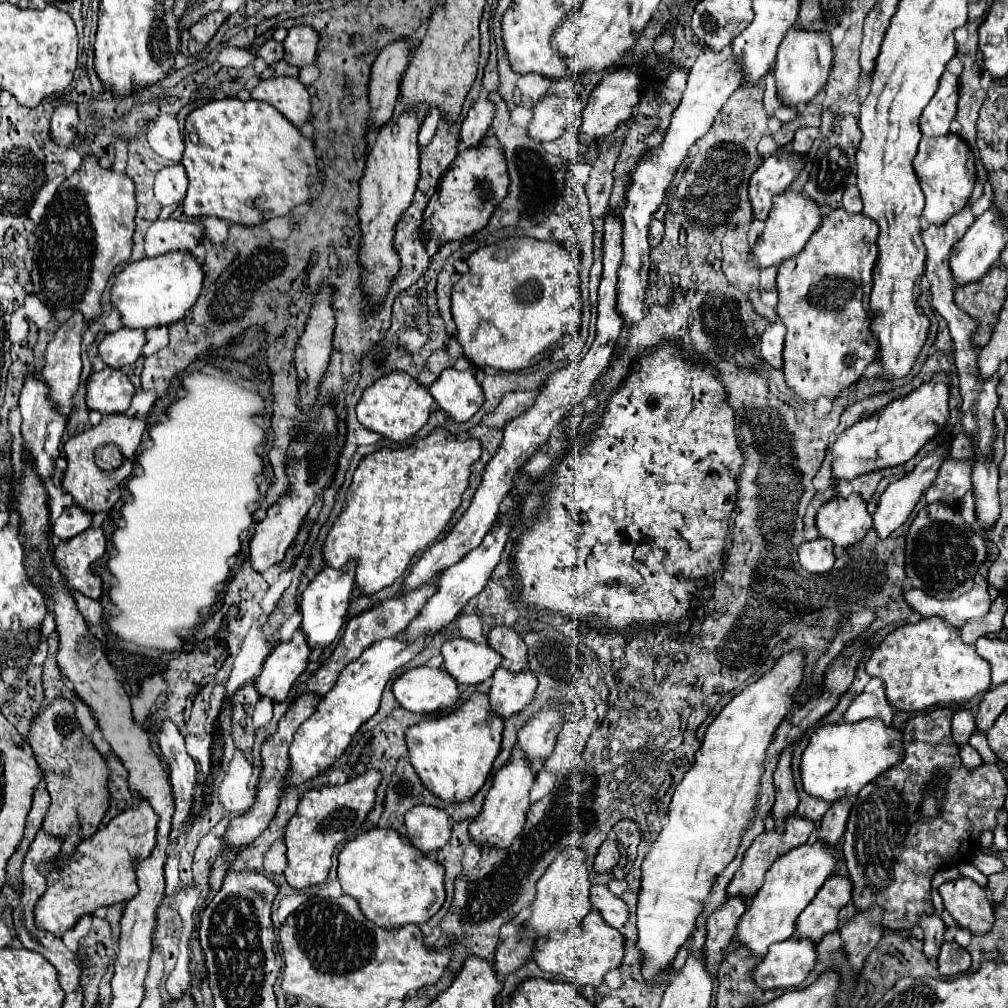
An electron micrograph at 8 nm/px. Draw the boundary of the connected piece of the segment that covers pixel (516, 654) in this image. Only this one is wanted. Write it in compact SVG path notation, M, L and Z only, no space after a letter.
M494 626L488 634L488 644L502 654L504 666L510 672L520 672L526 666L526 644L518 632L508 626Z

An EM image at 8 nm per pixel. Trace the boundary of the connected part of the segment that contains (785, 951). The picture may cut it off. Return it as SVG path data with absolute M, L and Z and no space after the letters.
M784 940L772 944L768 954L756 964L750 978L760 990L796 988L814 968L816 950L810 940Z

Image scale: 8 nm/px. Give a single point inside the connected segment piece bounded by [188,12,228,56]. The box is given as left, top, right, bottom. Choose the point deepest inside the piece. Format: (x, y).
(202, 32)

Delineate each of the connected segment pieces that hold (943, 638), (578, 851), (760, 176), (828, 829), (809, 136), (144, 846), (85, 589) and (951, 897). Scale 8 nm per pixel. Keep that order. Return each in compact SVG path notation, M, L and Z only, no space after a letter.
M938 616L922 618L916 624L904 624L890 632L870 654L866 660L866 672L870 676L882 678L886 686L886 696L888 702L904 712L922 712L930 706L936 704L946 704L946 702L964 702L974 698L976 694L984 692L990 688L990 664L976 652L974 644L964 644L960 640L958 628L952 624L944 622Z
M566 848L556 856L556 860L548 866L546 874L538 880L538 892L536 900L532 904L532 914L524 922L526 928L530 930L530 936L546 936L552 930L568 930L570 926L580 926L584 916L590 912L590 880L592 868L586 862L586 850L582 848Z
M770 156L750 178L750 202L754 208L754 218L766 220L772 210L772 198L782 194L802 172L804 162L800 158L780 158Z
M848 798L838 800L830 806L830 810L824 814L822 818L822 826L820 826L820 840L828 842L828 844L836 844L838 838L844 836L846 830L846 818L850 814L852 802Z
M800 128L792 140L792 150L798 154L806 154L818 136L820 128Z
M142 798L138 806L120 812L94 836L80 842L62 870L56 870L56 860L46 864L48 888L34 908L36 926L62 936L78 922L80 916L92 914L98 906L128 902L138 892L134 862L144 860L156 846L156 822L158 814Z
M88 528L78 536L60 542L54 548L52 560L72 590L98 600L102 594L102 580L92 572L90 566L102 558L104 550L106 540L102 528Z
M958 878L938 888L946 910L958 926L968 928L974 936L986 934L994 926L994 906L986 898L986 890L970 878Z

